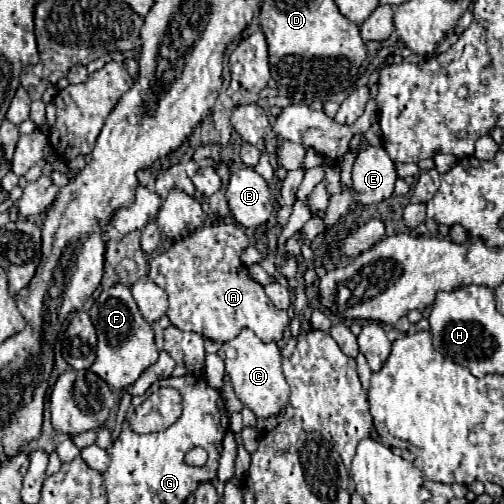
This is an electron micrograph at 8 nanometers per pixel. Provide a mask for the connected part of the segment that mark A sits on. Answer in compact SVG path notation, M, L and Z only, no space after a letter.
M212 219L204 227L196 229L192 235L172 241L164 251L160 251L156 257L150 259L150 279L168 293L170 307L166 315L170 317L172 325L176 325L182 331L194 331L216 343L226 343L234 339L242 327L252 329L262 341L282 339L282 333L290 323L290 317L286 311L276 309L272 301L266 297L264 287L248 275L248 269L240 261L240 253L248 247L250 239L246 237L242 227L226 219Z

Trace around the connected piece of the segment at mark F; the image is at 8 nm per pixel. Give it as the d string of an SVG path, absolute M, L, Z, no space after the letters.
M114 285L102 291L90 309L90 319L98 335L96 363L90 367L90 371L100 375L110 387L130 387L152 363L156 363L158 347L154 343L154 331L140 315L140 309L126 285Z

